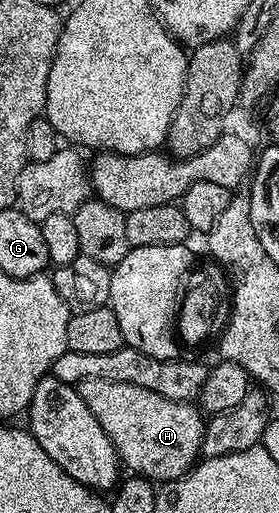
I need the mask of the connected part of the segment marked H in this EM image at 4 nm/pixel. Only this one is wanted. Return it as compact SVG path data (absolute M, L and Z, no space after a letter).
M107 379L80 381L76 386L84 405L92 409L92 417L100 421L100 429L108 433L121 466L130 470L127 472L163 484L181 479L199 462L206 425L203 412L193 402L172 401L152 389Z

